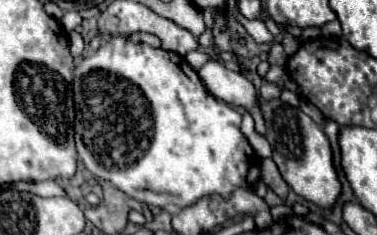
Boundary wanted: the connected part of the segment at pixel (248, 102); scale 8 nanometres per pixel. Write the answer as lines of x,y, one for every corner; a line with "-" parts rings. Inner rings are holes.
209,59
199,69
199,77
201,77
203,85
207,87
207,91
215,99
221,99
221,101
235,105
235,107
241,105
241,107
249,109
253,119
255,119
257,133
261,133
261,135
265,133
265,123
263,123
263,117
261,117
261,111
257,109
255,87
239,71
231,71
223,63

